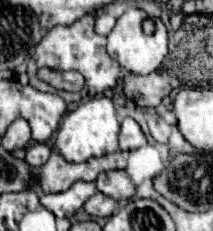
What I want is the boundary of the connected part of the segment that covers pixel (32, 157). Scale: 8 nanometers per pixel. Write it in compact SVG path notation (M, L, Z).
M30 144L26 148L26 156L24 160L32 166L32 168L40 168L50 156L50 148L46 144Z

